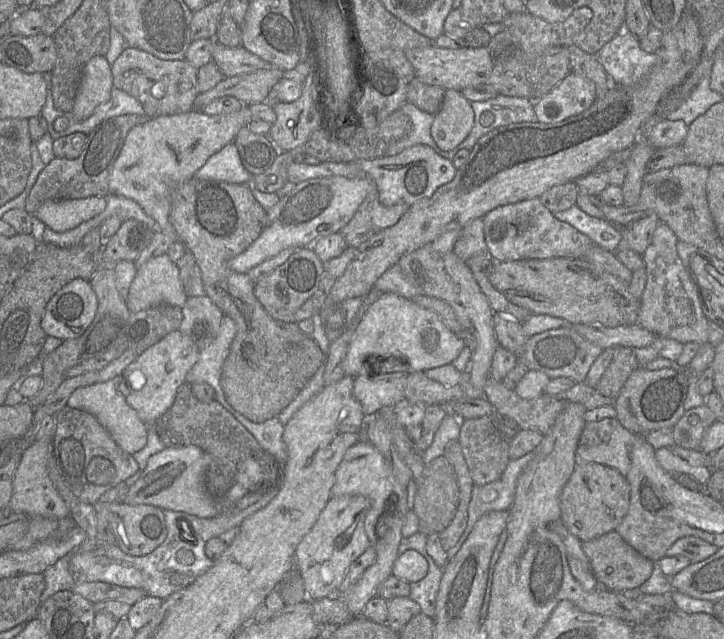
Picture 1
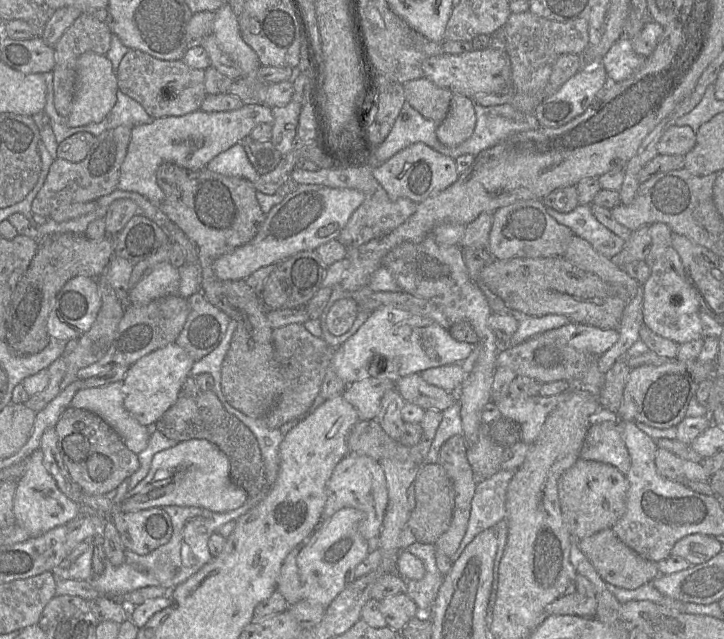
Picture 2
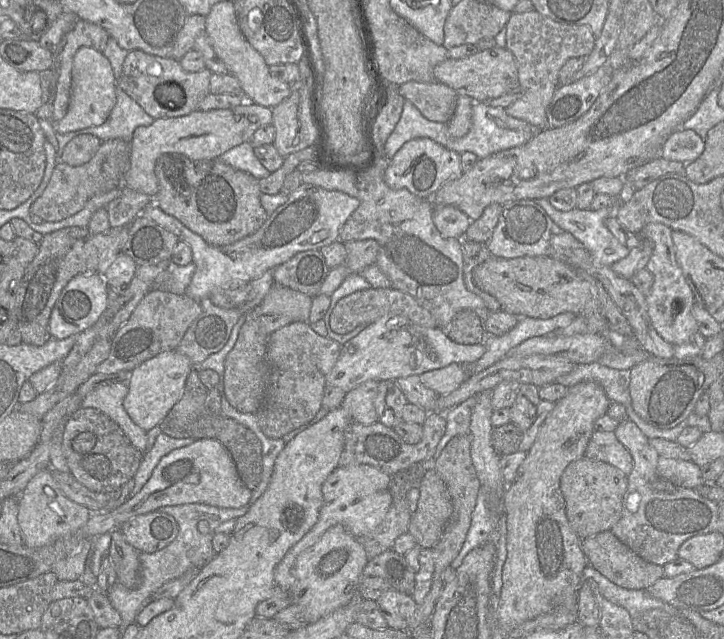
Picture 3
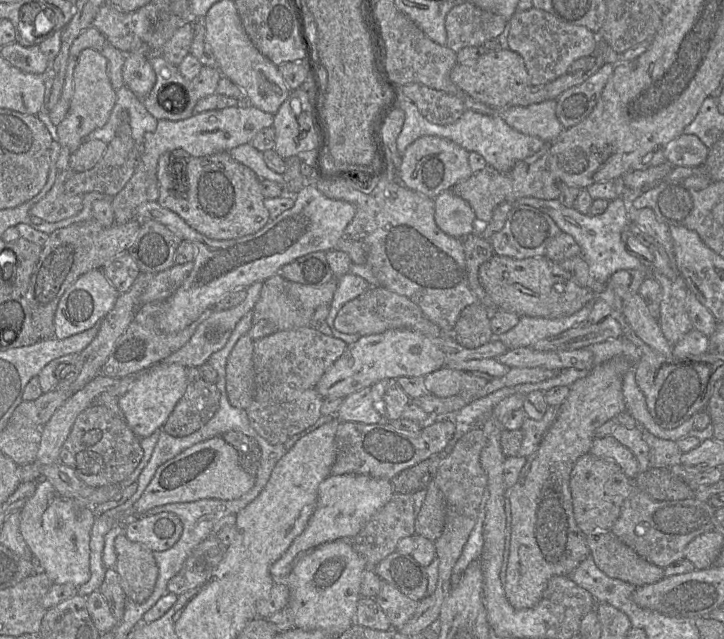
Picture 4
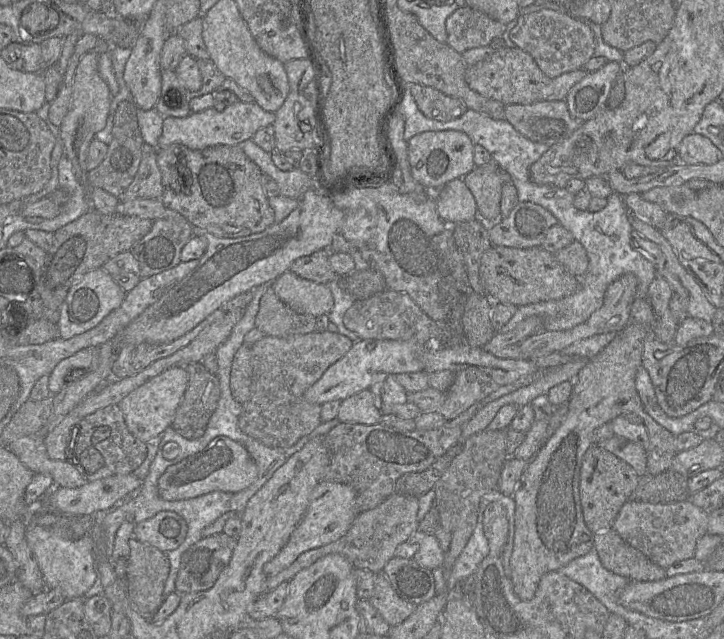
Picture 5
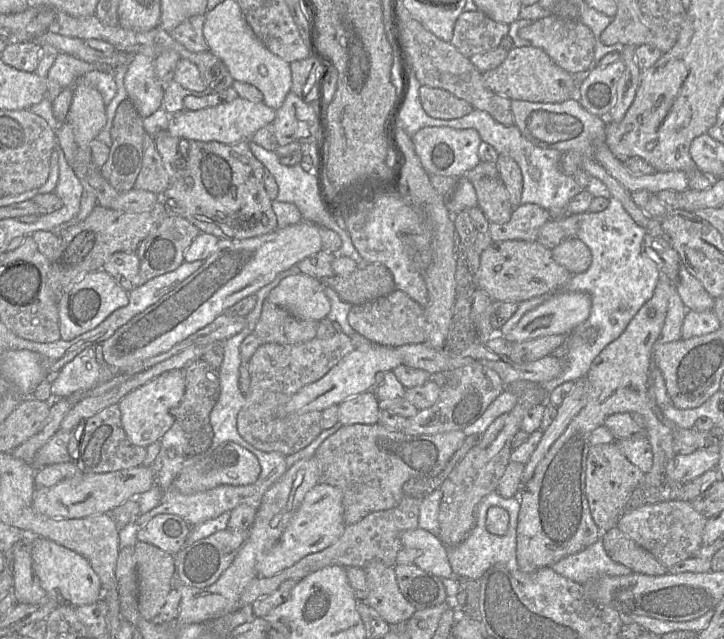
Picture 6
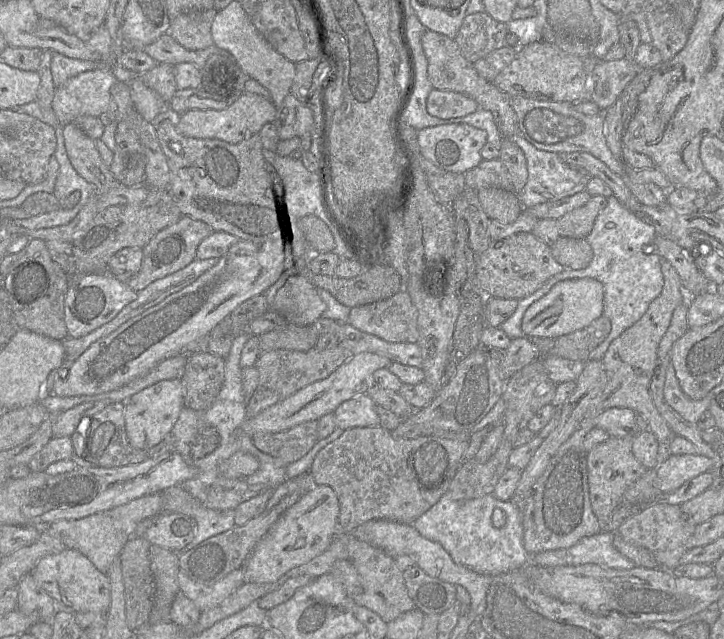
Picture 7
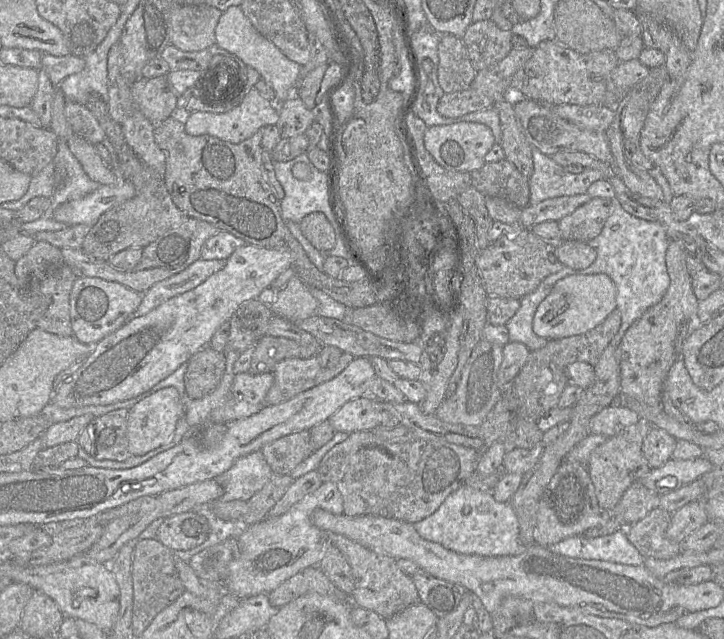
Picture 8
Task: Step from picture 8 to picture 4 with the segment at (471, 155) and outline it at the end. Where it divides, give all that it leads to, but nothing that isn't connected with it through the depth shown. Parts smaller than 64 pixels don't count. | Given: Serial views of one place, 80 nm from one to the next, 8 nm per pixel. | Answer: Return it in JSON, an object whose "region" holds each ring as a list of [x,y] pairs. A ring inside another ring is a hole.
{"region":[[[430,135],[419,137],[402,153],[398,181],[407,188],[434,199],[472,175],[468,157],[469,151],[447,138]]]}

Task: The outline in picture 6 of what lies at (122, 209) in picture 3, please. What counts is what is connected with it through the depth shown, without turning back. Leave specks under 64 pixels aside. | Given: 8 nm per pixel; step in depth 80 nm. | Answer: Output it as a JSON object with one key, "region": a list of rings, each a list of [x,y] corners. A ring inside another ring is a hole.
{"region":[[[144,134],[143,162],[134,188],[152,192],[159,197],[168,188],[168,175],[157,151],[153,136]]]}

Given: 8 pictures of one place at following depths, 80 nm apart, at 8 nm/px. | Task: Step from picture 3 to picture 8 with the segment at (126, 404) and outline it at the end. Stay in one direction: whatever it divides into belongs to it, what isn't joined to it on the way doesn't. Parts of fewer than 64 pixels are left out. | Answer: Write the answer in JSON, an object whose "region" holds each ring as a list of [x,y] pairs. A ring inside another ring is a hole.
{"region":[[[166,387],[141,399],[128,410],[128,413],[128,449],[132,456],[143,456],[169,442],[179,418],[184,415],[184,405],[178,390]]]}

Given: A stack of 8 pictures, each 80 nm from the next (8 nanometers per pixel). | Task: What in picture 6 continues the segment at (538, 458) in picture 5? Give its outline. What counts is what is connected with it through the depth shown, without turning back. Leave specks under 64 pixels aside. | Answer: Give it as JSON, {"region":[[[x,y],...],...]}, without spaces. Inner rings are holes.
{"region":[[[660,272],[653,296],[640,308],[624,332],[593,360],[585,376],[589,382],[586,405],[552,444],[532,478],[520,488],[517,495],[520,509],[516,546],[516,567],[520,571],[532,572],[551,567],[563,557],[587,548],[600,538],[602,531],[592,518],[585,493],[585,472],[591,433],[602,426],[608,416],[627,412],[644,417],[653,463],[640,485],[658,486],[666,480],[666,466],[676,455],[673,449],[675,434],[672,426],[662,422],[652,410],[648,388],[653,347],[661,334],[674,290],[675,284]]]}

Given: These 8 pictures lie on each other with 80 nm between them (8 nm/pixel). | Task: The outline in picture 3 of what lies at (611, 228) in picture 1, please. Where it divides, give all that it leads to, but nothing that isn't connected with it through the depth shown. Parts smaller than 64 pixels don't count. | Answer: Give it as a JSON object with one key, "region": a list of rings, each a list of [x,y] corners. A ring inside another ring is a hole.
{"region":[[[548,198],[535,202],[563,232],[570,233],[585,246],[596,265],[611,266],[629,254],[630,249],[622,245],[605,224],[616,208],[596,211],[574,208],[563,212],[554,208]]]}

